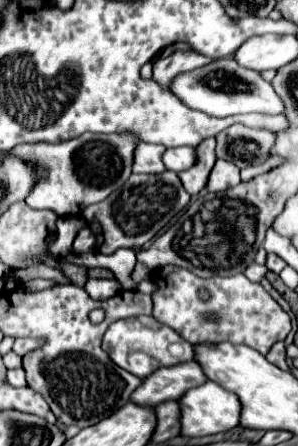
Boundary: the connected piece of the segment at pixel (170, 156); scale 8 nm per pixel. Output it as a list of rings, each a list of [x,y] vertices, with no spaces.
[[[175,147],[175,149],[167,149],[161,157],[163,165],[169,171],[181,173],[185,169],[189,169],[195,163],[195,149],[193,147]]]

